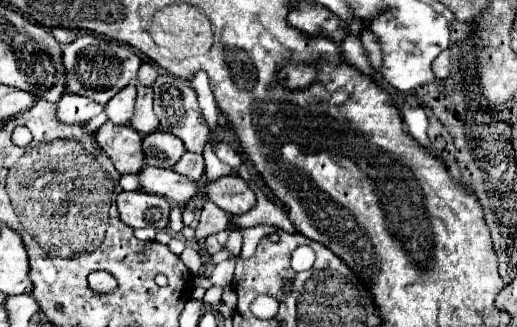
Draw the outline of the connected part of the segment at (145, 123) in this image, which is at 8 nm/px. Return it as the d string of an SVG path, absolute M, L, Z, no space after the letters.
M137 83L135 113L131 117L131 127L141 135L147 135L159 127L159 119L153 111L153 89Z

